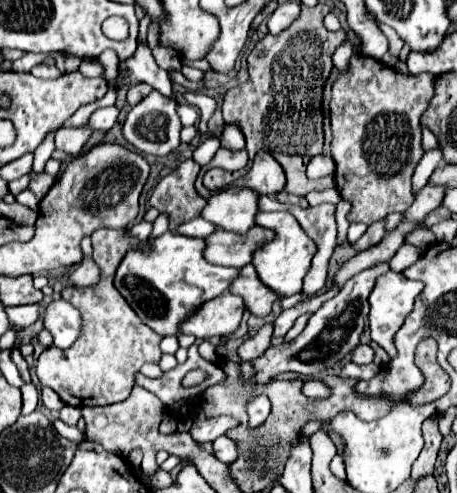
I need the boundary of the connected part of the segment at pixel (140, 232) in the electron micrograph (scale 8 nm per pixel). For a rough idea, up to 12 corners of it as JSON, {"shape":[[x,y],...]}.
{"shape":[[141,220],[129,228],[129,236],[135,236],[141,244],[151,232],[151,224]]}

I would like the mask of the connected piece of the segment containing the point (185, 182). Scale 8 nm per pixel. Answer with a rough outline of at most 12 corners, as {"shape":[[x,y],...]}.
{"shape":[[181,162],[149,198],[171,232],[197,218],[207,198],[195,190],[201,166]]}

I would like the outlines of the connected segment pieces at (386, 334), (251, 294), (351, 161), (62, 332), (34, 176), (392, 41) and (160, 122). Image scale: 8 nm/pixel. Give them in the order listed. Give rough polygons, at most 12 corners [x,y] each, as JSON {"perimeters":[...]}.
{"perimeters":[[[379,276],[369,296],[371,338],[395,358],[393,336],[423,282]],[[253,264],[239,270],[229,292],[241,296],[247,310],[267,316],[281,300],[259,280]],[[353,54],[331,86],[349,222],[411,204],[435,76]],[[65,300],[43,314],[57,348],[81,336],[81,314]],[[29,172],[29,190],[41,200],[55,182],[47,172]],[[379,24],[383,34],[389,40],[389,52],[393,56],[399,54],[403,42],[385,26]],[[151,92],[123,134],[141,154],[167,156],[179,144],[173,98]]]}

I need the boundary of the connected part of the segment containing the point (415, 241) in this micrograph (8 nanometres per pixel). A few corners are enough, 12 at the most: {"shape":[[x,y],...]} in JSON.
{"shape":[[427,228],[411,232],[407,242],[417,248],[427,248],[435,236]]}

